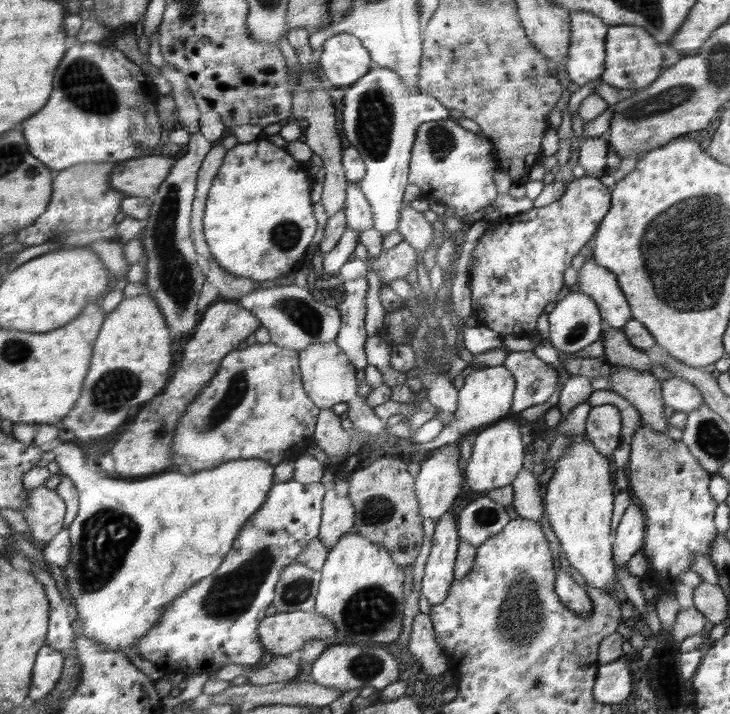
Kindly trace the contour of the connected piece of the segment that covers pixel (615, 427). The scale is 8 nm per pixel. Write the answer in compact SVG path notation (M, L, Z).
M614 404L591 407L586 421L586 436L602 454L611 455L620 446L620 412Z

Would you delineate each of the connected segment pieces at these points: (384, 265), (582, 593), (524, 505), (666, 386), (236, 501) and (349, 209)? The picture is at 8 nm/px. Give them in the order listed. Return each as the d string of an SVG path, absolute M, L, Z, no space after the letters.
M401 241L388 251L382 249L374 263L371 263L372 270L387 285L397 278L407 280L410 272L416 270L416 252L408 241Z
M560 569L557 572L556 594L559 594L564 606L568 610L574 611L580 618L592 616L594 606L591 598L587 595L587 591L566 570Z
M520 470L520 474L516 476L516 479L512 482L512 487L514 488L514 500L512 507L518 513L518 517L522 519L531 519L534 522L541 522L543 517L545 517L545 511L543 506L542 497L544 496L539 489L539 482L537 478L534 477L528 470Z
M670 377L662 381L661 393L666 406L675 411L689 413L704 404L704 395L692 382L680 377Z
M62 441L58 445L50 447L55 455L56 464L60 467L60 474L68 476L76 490L78 490L79 510L76 518L67 526L67 530L71 532L71 550L70 564L62 567L68 579L68 589L70 589L70 598L64 598L70 603L70 606L76 609L78 613L77 620L83 622L82 634L86 638L97 640L102 643L105 650L119 650L122 654L126 654L131 662L134 663L144 674L160 679L160 670L157 666L139 655L137 645L139 640L146 634L153 626L156 626L163 615L165 614L166 606L171 605L181 594L188 590L192 585L196 585L198 581L202 581L204 577L210 576L219 568L220 563L224 560L226 554L231 552L231 545L236 540L236 536L240 534L243 524L250 520L252 514L256 514L260 510L260 506L266 502L266 498L270 496L272 490L272 480L274 480L274 464L264 458L250 458L232 460L223 462L220 466L212 468L212 470L202 470L196 474L180 474L180 472L166 472L166 474L158 474L158 476L148 476L142 480L116 480L112 476L104 476L100 478L96 472L84 468L84 458L78 446Z
M349 183L347 205L344 207L347 226L356 232L370 230L374 226L372 207L358 183Z

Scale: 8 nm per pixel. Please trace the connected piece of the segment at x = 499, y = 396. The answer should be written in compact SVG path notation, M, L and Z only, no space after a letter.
M504 365L473 368L473 371L465 377L464 385L459 390L457 411L452 414L452 421L456 421L462 432L470 432L474 428L496 422L510 410L512 394L515 394L514 384L518 384L514 382L514 375Z

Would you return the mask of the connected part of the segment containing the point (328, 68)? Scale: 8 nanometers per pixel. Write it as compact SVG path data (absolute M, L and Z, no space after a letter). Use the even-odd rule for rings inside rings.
M340 33L330 37L320 53L321 71L334 87L347 88L370 72L370 52L355 35Z

